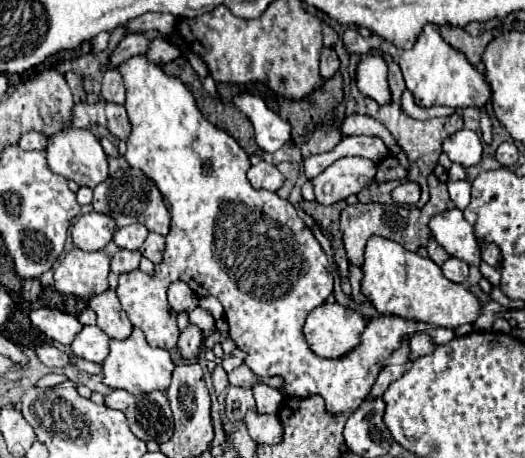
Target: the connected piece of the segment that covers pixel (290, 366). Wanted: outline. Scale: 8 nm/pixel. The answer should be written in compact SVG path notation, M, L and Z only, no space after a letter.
M144 54L132 56L124 64L120 64L118 72L124 78L126 112L132 124L124 158L132 168L140 168L156 182L172 216L170 232L166 236L164 260L156 266L154 278L150 278L142 270L134 270L122 274L116 288L124 312L128 314L130 322L144 332L150 346L158 346L164 350L176 348L180 330L172 330L172 308L166 300L166 288L174 280L184 280L198 296L202 290L202 294L216 296L222 302L224 318L230 324L230 336L234 344L246 354L244 364L256 376L280 376L286 382L286 390L282 390L282 396L304 398L318 394L324 398L330 414L346 414L348 418L368 396L372 382L376 380L378 364L384 362L390 352L400 346L400 340L406 334L412 336L416 330L420 330L430 334L436 344L446 344L454 338L454 330L450 328L434 328L430 324L404 320L398 316L380 316L370 318L366 330L362 332L360 346L342 356L342 360L316 356L306 344L302 328L306 316L314 308L324 304L326 298L332 294L334 272L328 256L320 248L310 228L304 224L304 220L298 216L296 208L288 200L282 200L278 194L268 190L254 190L248 184L248 154L230 134L216 128L202 116L192 92L184 86L182 80L164 74L164 70L158 64L152 64Z

